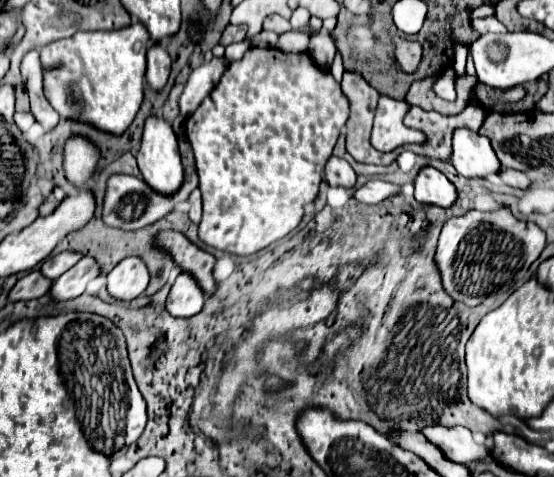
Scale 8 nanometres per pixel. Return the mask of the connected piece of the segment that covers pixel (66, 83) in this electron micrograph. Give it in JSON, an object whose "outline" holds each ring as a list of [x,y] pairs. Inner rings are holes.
{"outline":[[[134,21],[120,31],[76,33],[68,39],[44,45],[40,49],[40,61],[46,67],[48,79],[52,79],[48,81],[52,83],[52,91],[46,91],[46,99],[50,99],[60,117],[88,123],[112,135],[124,133],[142,103],[148,41],[144,25]],[[62,91],[66,91],[64,103],[58,101],[58,93]],[[52,97],[56,97],[56,101],[52,101]]]}

